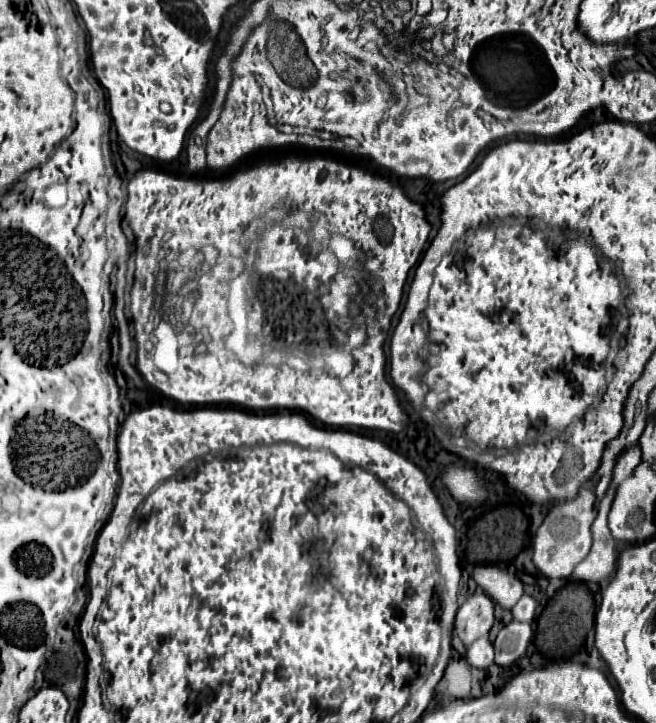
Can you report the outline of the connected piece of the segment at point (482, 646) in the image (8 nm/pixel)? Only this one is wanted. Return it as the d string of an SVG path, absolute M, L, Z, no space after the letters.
M488 636L478 638L468 648L468 664L476 668L488 668L494 662L494 646L488 640Z

